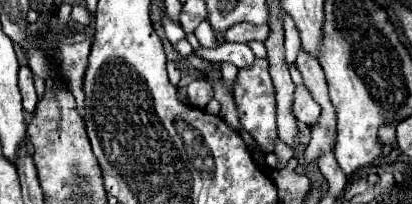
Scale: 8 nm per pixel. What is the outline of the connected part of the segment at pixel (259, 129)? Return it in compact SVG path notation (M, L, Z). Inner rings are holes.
M257 58L253 68L239 68L239 74L233 84L233 94L239 110L239 118L243 128L255 138L259 148L269 154L275 148L277 132L275 132L275 88L269 76L269 64L265 58Z

